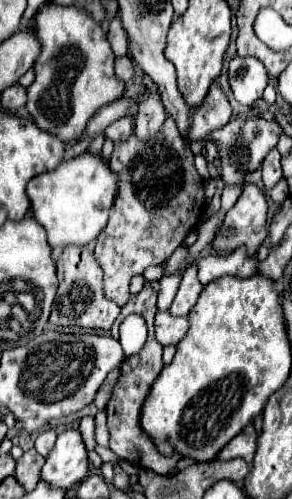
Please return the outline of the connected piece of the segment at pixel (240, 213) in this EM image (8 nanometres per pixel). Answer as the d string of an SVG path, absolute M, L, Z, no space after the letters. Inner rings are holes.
M244 183L236 205L228 211L232 219L226 217L220 233L210 243L214 251L234 251L246 247L248 255L256 255L258 247L268 237L268 201L266 195L252 183Z

